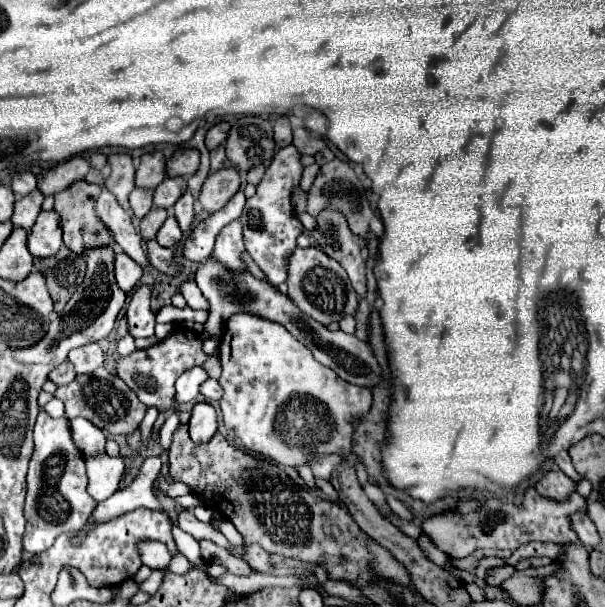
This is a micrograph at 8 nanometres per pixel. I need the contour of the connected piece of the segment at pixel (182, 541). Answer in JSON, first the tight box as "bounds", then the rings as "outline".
{"bounds":[172,521,207,571],"outline":[[[173,521],[172,524],[172,536],[175,543],[177,543],[177,549],[179,549],[179,551],[181,551],[197,569],[207,571],[207,563],[201,561],[203,557],[201,557],[201,553],[199,553],[199,543],[197,543],[191,535],[187,535],[187,533],[177,527],[175,521]]]}

